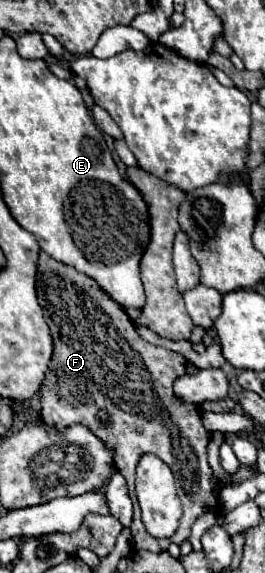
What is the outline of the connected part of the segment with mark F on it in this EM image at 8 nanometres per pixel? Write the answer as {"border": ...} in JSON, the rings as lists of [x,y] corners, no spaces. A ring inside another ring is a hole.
{"border":[[[43,250],[39,252],[39,272],[37,272],[37,300],[43,308],[45,322],[51,330],[53,336],[53,358],[49,364],[49,372],[45,376],[45,382],[41,386],[41,416],[43,422],[55,428],[67,428],[71,424],[85,424],[89,426],[109,448],[115,450],[115,466],[127,480],[129,496],[133,500],[133,522],[131,522],[131,532],[133,532],[133,544],[137,550],[151,550],[151,552],[161,552],[167,550],[171,542],[181,544],[183,540],[189,538],[193,522],[209,510],[217,510],[217,494],[221,488],[221,482],[213,476],[209,462],[207,462],[207,444],[211,432],[205,430],[201,422],[199,408],[193,406],[191,402],[183,402],[181,398],[175,396],[173,384],[179,376],[185,374],[185,356],[165,350],[161,346],[149,344],[145,338],[137,334],[133,328],[133,322],[129,320],[125,308],[119,306],[105,290],[93,282],[87,274],[77,272],[71,266],[65,266],[53,258],[49,258]],[[99,412],[109,412],[107,420],[99,418]],[[137,452],[153,452],[157,454],[175,474],[175,484],[181,506],[183,506],[183,516],[179,522],[177,532],[171,538],[153,538],[141,518],[139,518],[139,506],[135,498],[135,462],[137,462]]]}

